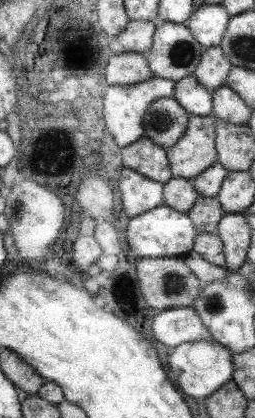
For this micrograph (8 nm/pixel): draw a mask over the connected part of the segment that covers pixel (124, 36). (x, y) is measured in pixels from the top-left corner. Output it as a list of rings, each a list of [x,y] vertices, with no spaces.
[[[132,20],[120,35],[110,38],[111,52],[125,54],[135,52],[146,55],[154,41],[154,32],[157,25],[154,21],[145,22]]]

